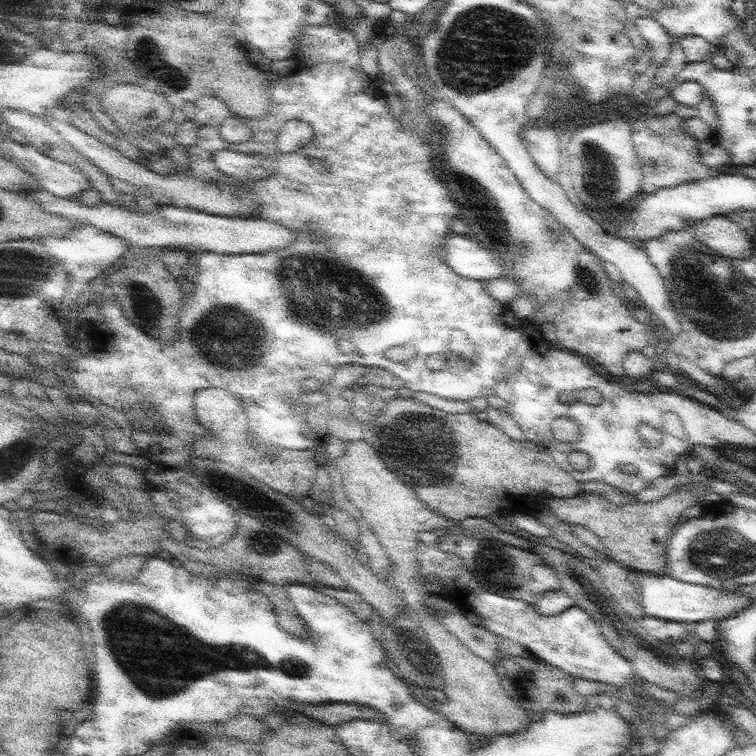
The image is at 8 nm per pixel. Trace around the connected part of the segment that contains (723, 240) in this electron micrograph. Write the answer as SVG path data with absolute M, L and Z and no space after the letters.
M718 215L694 224L697 239L718 255L728 258L750 259L753 256L752 239L728 215Z

